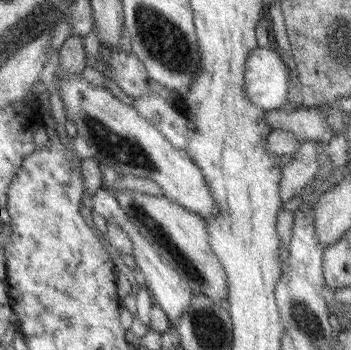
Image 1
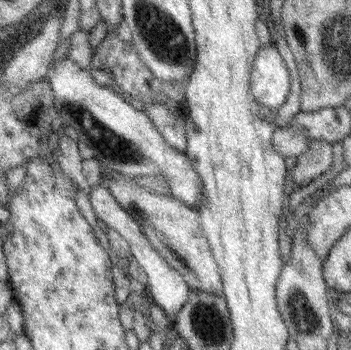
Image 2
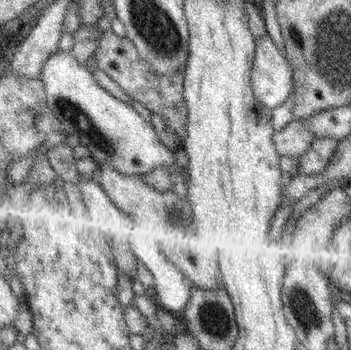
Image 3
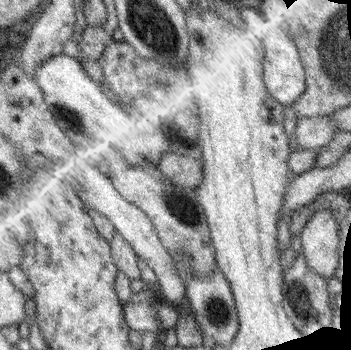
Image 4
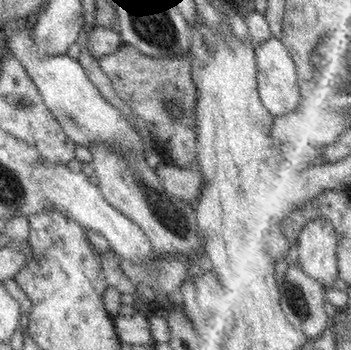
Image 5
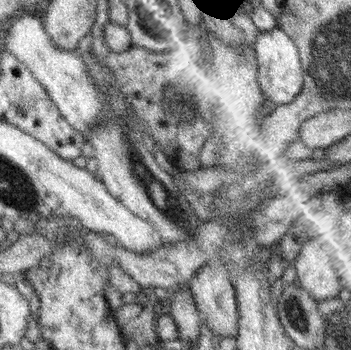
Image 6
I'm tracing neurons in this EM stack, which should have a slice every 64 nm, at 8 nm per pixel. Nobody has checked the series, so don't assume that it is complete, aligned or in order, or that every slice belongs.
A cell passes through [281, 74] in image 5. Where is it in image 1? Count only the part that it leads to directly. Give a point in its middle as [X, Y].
[265, 77]

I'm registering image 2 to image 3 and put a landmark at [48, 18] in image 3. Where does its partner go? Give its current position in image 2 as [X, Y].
[53, 19]

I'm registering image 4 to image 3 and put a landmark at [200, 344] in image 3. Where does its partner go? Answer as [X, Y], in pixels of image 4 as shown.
[200, 338]

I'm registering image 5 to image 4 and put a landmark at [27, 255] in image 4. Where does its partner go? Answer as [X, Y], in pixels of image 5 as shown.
[19, 267]

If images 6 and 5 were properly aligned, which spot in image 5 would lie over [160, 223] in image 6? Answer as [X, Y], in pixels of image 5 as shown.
[154, 226]

